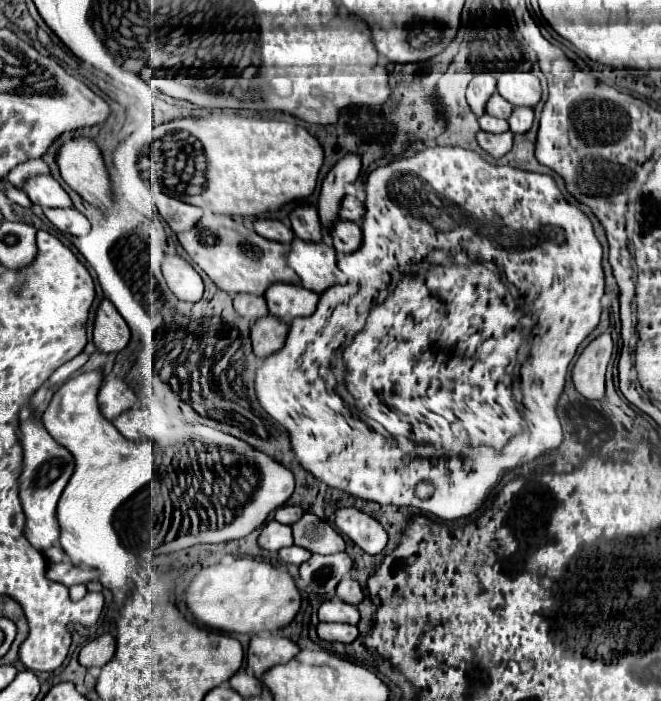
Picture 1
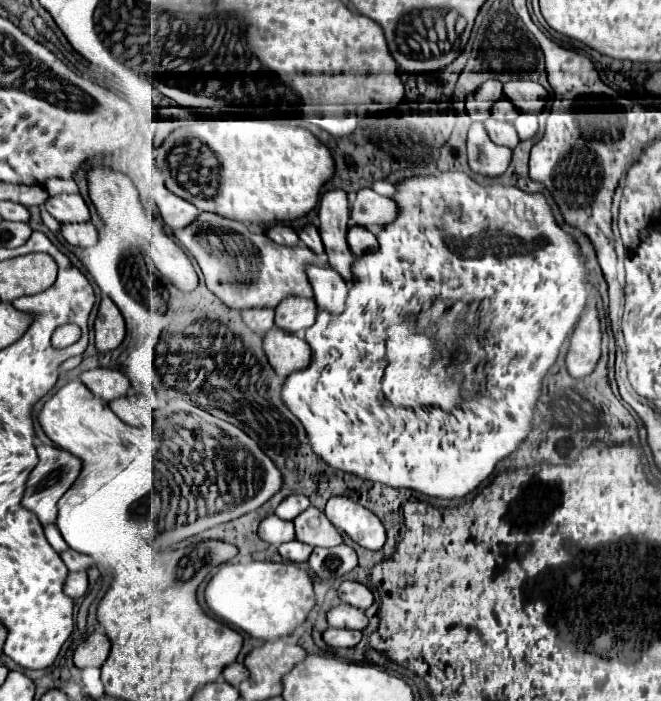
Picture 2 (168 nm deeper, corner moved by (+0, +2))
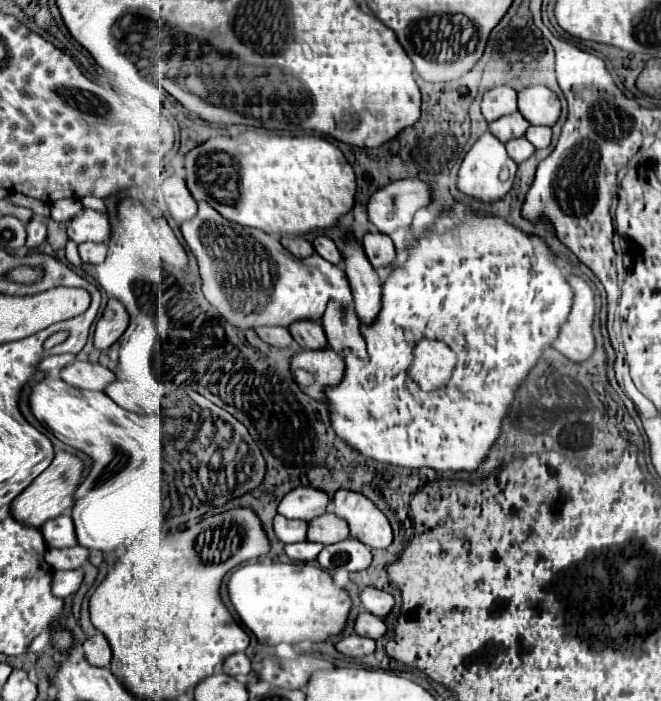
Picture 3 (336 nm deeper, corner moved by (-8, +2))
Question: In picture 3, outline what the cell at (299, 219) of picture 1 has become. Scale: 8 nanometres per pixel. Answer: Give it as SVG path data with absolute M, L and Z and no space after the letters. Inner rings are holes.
M316 236L314 242L312 242L312 246L314 246L314 250L316 250L322 258L326 258L326 260L332 262L332 264L338 264L338 262L342 260L342 254L340 254L338 246L336 246L330 238L326 238L326 236Z

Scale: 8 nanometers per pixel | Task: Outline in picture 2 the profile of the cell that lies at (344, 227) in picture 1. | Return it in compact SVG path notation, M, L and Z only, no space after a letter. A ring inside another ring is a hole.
M352 226L348 230L348 244L350 244L354 256L362 256L362 254L372 252L372 250L378 248L376 236L370 230L360 228L360 226Z

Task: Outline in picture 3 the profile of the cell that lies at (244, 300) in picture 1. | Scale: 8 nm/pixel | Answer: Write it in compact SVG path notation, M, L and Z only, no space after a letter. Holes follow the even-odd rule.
M260 326L260 328L256 328L256 334L258 334L264 342L268 342L268 344L272 344L272 346L286 348L286 346L292 344L292 336L290 336L288 328L280 328L280 326Z

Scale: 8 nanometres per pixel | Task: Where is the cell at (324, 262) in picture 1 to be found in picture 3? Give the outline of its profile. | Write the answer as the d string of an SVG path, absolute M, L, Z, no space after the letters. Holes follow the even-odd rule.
M336 300L328 304L324 316L322 316L322 326L328 338L328 344L334 352L342 352L344 348L354 350L358 356L366 356L364 348L364 338L360 336L360 320L354 312L354 308L340 308Z

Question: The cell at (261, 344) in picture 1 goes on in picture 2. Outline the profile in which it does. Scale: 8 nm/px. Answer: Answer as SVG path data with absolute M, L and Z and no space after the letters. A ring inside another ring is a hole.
M276 326L264 336L264 350L280 378L308 368L312 360L312 350L300 336L288 334Z

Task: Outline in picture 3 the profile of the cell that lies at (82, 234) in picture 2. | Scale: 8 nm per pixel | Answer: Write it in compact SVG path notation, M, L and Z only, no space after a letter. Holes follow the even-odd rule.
M80 244L78 246L80 258L82 262L90 262L90 264L100 264L106 258L106 244Z

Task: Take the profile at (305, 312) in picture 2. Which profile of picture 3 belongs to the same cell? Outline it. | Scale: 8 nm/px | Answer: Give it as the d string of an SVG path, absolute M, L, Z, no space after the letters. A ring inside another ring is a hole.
M298 320L296 324L290 324L288 330L300 348L320 350L320 348L328 346L326 336L324 336L324 328L316 320Z

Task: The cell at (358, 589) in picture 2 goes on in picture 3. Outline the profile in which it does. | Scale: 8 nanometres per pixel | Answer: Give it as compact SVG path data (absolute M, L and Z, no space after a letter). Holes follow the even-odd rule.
M370 586L362 588L360 602L362 602L362 606L368 612L372 612L372 614L376 614L380 618L386 616L392 610L392 606L394 606L394 598L388 592L378 590L378 588L370 588Z

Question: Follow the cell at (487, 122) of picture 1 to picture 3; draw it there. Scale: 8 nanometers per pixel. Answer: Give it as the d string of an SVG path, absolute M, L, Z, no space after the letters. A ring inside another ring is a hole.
M520 136L520 138L512 138L512 140L508 140L508 142L506 142L506 150L508 150L510 158L516 160L516 162L520 164L520 162L528 160L528 158L534 154L536 148L534 148L524 136Z

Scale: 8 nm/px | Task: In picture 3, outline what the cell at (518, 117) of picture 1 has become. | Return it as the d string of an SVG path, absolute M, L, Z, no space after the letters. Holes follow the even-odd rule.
M530 126L526 130L526 138L536 146L536 148L546 148L552 138L552 130L548 126Z

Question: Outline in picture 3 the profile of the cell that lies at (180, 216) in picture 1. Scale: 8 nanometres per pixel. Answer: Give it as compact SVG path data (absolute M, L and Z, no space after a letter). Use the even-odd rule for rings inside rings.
M170 176L164 184L162 184L162 192L170 210L170 216L182 224L184 220L192 220L192 216L196 216L196 200L190 196L184 178L180 176Z

